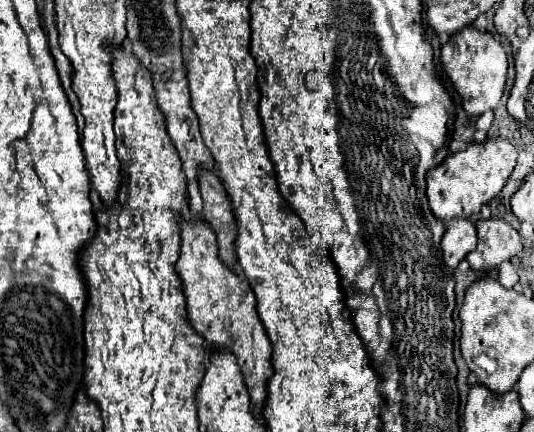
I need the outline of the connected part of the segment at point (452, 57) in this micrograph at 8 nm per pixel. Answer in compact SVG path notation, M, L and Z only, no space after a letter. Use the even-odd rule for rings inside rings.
M472 25L462 29L462 33L454 33L450 41L442 47L442 67L446 75L452 79L454 89L462 97L462 107L468 115L478 117L486 109L494 109L504 93L508 57L500 41L496 41L490 33L482 33Z

